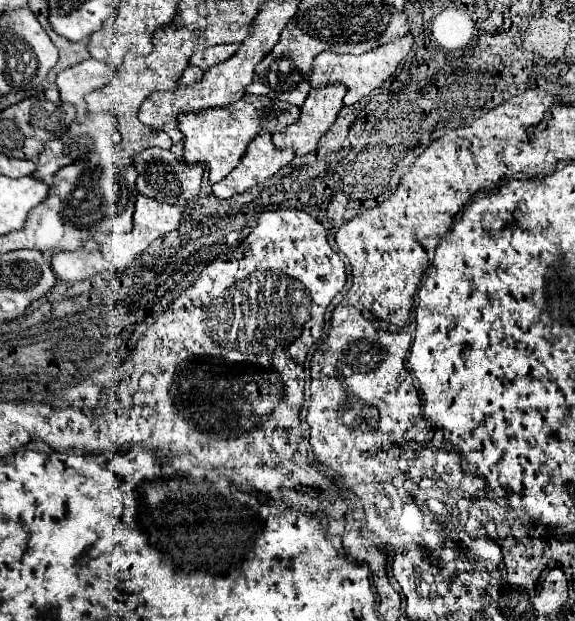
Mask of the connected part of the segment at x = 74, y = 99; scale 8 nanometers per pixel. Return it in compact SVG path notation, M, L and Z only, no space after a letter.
M88 58L80 64L74 64L70 68L64 68L58 72L56 84L60 88L60 98L66 104L78 106L82 104L84 96L106 82L110 82L112 68L106 62Z

